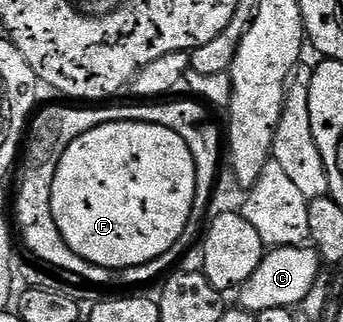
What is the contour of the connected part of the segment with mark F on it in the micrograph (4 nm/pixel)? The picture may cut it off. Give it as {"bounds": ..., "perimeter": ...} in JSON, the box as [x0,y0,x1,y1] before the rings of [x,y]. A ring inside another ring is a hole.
{"bounds":[51,121,196,273],"perimeter":[[[119,121],[118,123],[99,125],[95,129],[83,133],[75,141],[71,141],[67,153],[63,153],[63,157],[55,169],[55,181],[51,185],[51,213],[55,217],[55,225],[59,229],[59,233],[63,233],[63,241],[67,241],[67,245],[76,255],[83,257],[96,267],[108,267],[110,272],[117,273],[124,267],[141,267],[144,263],[153,263],[156,259],[163,258],[180,241],[181,234],[190,230],[189,218],[195,201],[196,188],[195,161],[191,157],[191,149],[187,149],[187,141],[183,141],[183,137],[179,137],[179,133],[154,123]]]}

